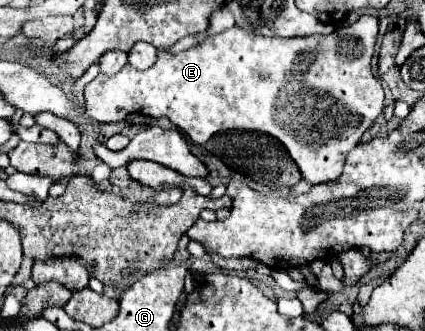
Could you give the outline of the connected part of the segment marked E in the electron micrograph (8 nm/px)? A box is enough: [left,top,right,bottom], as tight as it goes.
[84,16,384,184]

